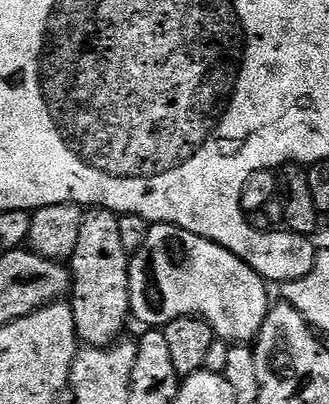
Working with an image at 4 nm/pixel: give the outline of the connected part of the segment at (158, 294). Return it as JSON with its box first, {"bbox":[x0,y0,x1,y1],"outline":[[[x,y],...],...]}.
{"bbox":[128,224,270,345],"outline":[[[152,224],[146,234],[146,238],[142,242],[142,246],[131,253],[128,262],[128,303],[130,305],[131,315],[135,319],[137,316],[144,323],[144,326],[152,330],[160,330],[163,329],[165,324],[169,324],[170,321],[177,320],[183,316],[199,316],[201,320],[205,320],[211,326],[215,339],[227,340],[229,345],[248,344],[249,342],[255,341],[256,335],[260,333],[262,328],[262,322],[266,320],[266,314],[270,307],[268,288],[269,285],[264,279],[249,264],[242,262],[242,258],[230,254],[230,250],[226,250],[222,246],[218,246],[214,242],[202,238],[198,234],[190,234],[190,230],[182,230],[176,224]]]}

